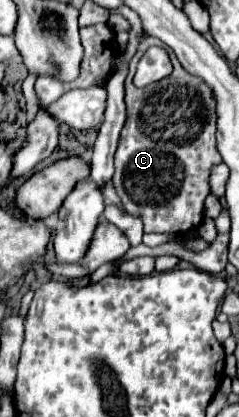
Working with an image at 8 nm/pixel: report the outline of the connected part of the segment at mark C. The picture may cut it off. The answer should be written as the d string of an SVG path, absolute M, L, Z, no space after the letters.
M144 38L136 50L136 54L130 60L130 74L126 78L126 124L120 132L120 144L114 156L114 178L112 184L126 208L128 214L138 216L144 222L144 232L172 232L172 234L186 234L190 230L196 230L204 218L204 200L210 194L210 174L212 168L222 164L222 156L216 148L216 98L212 88L198 76L188 74L182 70L182 64L178 62L176 54L162 46L172 60L172 74L162 78L160 82L154 82L146 88L136 88L132 84L132 76L136 72L136 64L140 56L150 46L162 46L156 38Z

